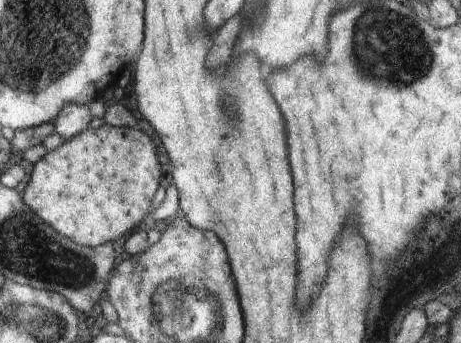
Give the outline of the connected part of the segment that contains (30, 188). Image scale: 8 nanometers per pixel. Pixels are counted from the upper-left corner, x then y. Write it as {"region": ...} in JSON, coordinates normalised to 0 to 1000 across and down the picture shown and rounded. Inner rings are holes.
{"region":[[[221,364],[200,388],[187,376],[156,399],[152,411],[134,417],[126,434],[108,440],[91,458],[69,499],[65,534],[46,566],[52,592],[91,633],[95,650],[117,662],[126,679],[152,691],[156,703],[191,720],[208,720],[221,708],[239,708],[260,697],[265,685],[282,679],[325,609],[330,569],[347,539],[347,475],[334,434],[330,405],[304,382],[282,370],[243,370]]]}

